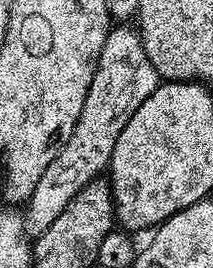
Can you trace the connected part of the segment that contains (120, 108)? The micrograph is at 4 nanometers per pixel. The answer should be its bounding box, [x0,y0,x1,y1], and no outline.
[39,24,158,200]

